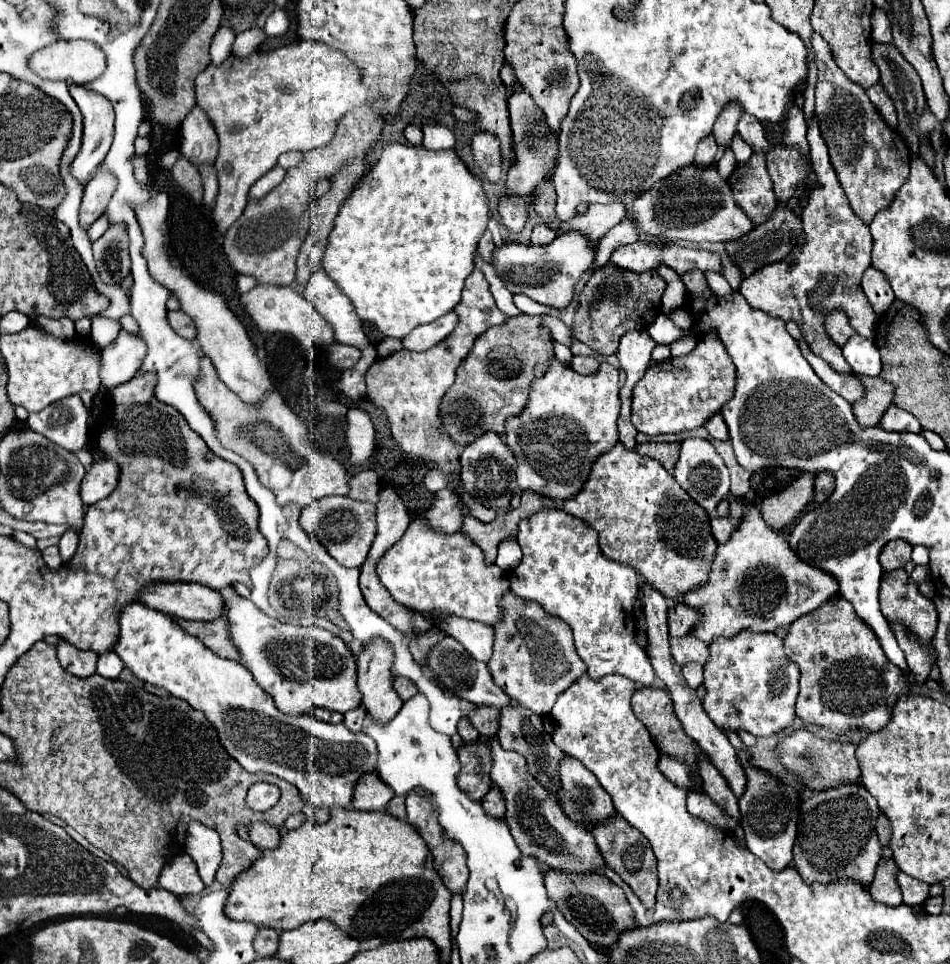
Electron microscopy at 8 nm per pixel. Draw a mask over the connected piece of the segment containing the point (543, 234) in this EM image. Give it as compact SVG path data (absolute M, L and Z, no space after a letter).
M538 223L532 229L532 239L530 241L532 241L532 245L548 245L548 243L554 241L554 237L556 237L556 231L554 229L550 229L544 223Z

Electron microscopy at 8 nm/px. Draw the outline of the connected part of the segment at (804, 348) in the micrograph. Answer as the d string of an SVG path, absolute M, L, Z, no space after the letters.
M804 339L799 341L800 349L812 369L816 371L816 375L840 397L844 397L848 403L856 403L862 395L864 395L864 387L860 383L860 379L852 373L838 373L832 371L832 367L820 357L811 352L808 344Z

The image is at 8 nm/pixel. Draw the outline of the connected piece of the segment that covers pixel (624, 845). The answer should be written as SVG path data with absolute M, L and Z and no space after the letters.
M620 815L612 817L606 825L596 827L592 831L592 835L596 839L596 845L602 853L602 859L606 863L606 867L616 871L622 877L622 881L626 881L630 885L630 889L634 891L634 895L640 899L640 903L646 909L654 909L658 877L656 877L656 859L654 859L652 847L646 841L646 837L640 831L636 831L634 827L630 827L626 823L626 819L620 819Z

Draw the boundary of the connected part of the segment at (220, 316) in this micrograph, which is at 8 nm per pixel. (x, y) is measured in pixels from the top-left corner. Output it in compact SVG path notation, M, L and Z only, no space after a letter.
M156 193L150 201L142 203L142 205L134 205L134 213L138 219L138 225L142 229L144 235L144 257L148 261L148 271L152 275L152 279L156 279L160 285L164 285L166 289L172 291L172 295L178 299L180 303L180 311L186 313L194 325L196 325L196 341L200 343L202 351L212 359L220 379L234 391L238 393L246 403L260 403L264 393L272 391L272 381L268 371L260 365L254 345L250 341L250 337L246 335L244 325L238 321L238 317L228 309L226 301L214 293L214 291L206 291L200 285L196 285L166 253L166 237L164 237L164 221L168 217L168 193Z

